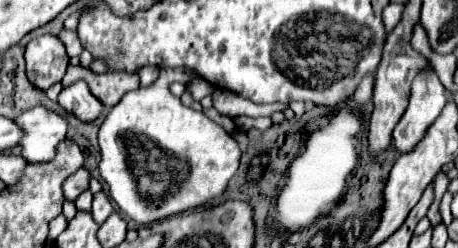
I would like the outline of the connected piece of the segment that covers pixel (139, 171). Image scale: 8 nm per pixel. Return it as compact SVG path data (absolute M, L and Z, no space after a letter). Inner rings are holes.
M184 67L161 68L160 78L136 92L128 92L104 118L98 144L100 144L100 176L108 184L110 198L118 204L120 212L138 224L150 224L154 220L178 214L204 204L214 204L222 198L228 180L236 174L240 164L240 148L236 140L216 122L202 112L194 112L182 106L180 98L170 92L170 82L188 83L198 75Z

